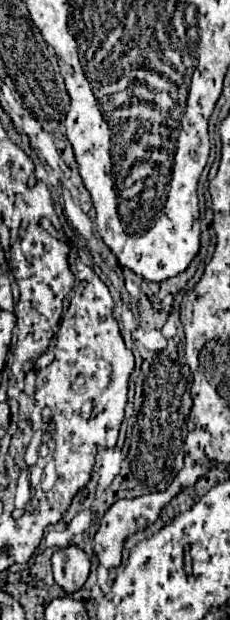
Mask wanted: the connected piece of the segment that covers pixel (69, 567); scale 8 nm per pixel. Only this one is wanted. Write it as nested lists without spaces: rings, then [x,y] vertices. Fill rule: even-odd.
[[[68,545],[64,549],[58,549],[52,555],[52,571],[54,571],[54,581],[66,593],[74,593],[88,579],[90,559],[86,557],[86,553],[80,547]]]

